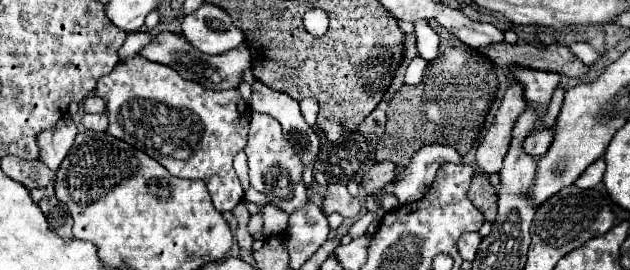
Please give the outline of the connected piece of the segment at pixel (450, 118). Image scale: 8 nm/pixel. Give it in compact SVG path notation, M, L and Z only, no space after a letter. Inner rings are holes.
M435 20L429 26L441 36L441 54L427 68L423 84L401 88L387 108L387 128L377 144L377 160L391 160L397 166L407 166L413 154L427 144L453 146L465 156L475 144L487 110L497 94L495 66L477 50L461 44L457 36L441 28Z

